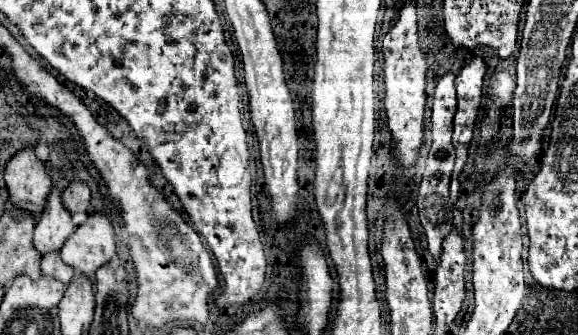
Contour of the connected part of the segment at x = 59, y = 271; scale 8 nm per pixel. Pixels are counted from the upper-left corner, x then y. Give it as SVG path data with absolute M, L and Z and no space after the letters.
M49 252L41 260L41 274L47 278L55 278L63 282L65 286L69 286L69 282L75 276L75 270L71 266L65 266L65 262L61 262L59 252Z

